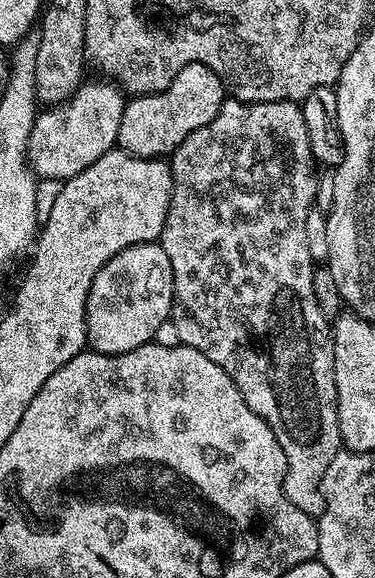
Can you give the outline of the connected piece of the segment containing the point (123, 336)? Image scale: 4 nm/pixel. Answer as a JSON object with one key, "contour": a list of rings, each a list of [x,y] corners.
{"contour":[[[159,241],[139,242],[137,246],[118,252],[100,269],[90,284],[86,300],[87,345],[99,354],[121,354],[153,341],[160,325],[169,321],[172,313],[172,269],[170,256],[160,247]]]}

